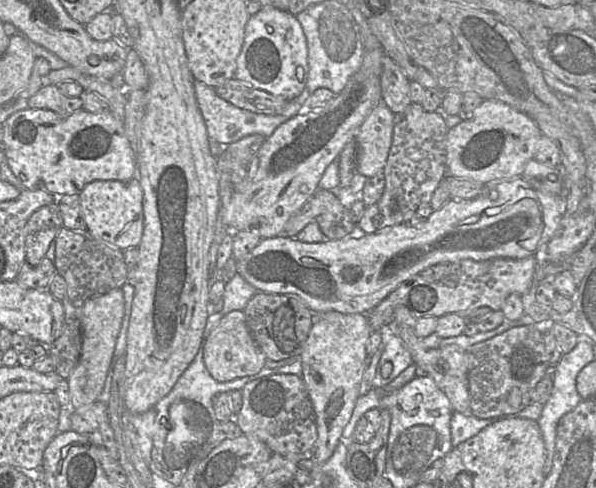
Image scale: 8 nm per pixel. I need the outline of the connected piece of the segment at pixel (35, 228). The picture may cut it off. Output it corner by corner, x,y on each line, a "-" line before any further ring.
57,202
35,211
25,227
25,262
38,265
62,227
63,219

